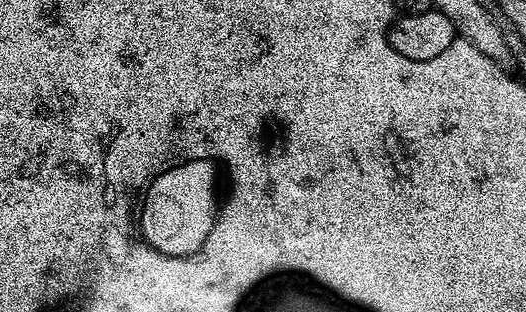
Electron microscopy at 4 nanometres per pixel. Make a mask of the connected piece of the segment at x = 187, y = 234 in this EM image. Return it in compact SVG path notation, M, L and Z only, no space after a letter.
M209 159L185 160L168 166L150 184L139 209L145 242L169 256L189 256L202 247L219 211L219 201L215 199L216 170L216 164Z

